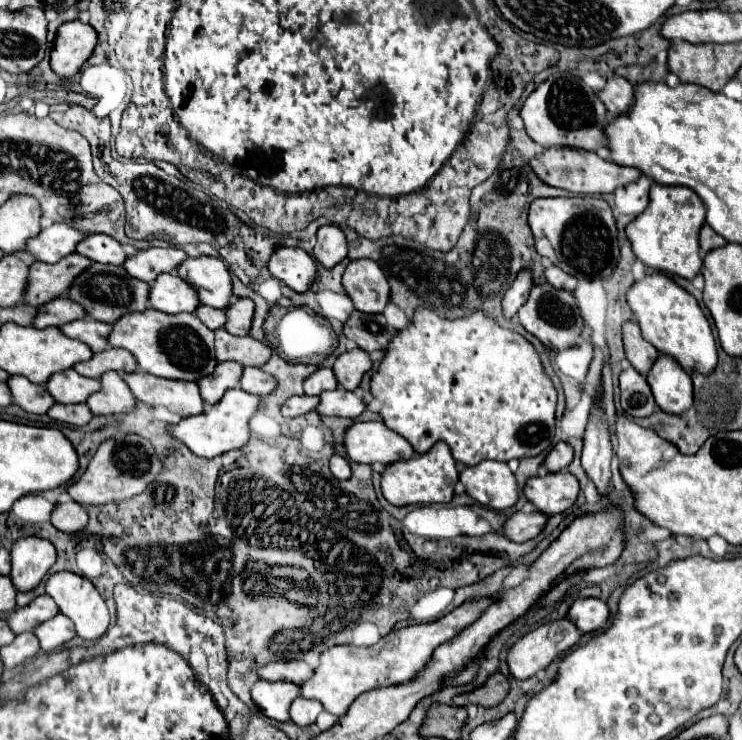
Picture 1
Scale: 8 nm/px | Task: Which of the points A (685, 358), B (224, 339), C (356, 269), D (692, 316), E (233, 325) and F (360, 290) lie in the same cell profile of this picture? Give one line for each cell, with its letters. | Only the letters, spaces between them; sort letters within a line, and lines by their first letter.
A D
B
C F
E

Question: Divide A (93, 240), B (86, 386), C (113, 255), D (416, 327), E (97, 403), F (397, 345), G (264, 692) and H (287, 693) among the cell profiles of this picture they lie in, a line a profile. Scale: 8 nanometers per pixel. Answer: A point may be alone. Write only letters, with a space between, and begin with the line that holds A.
A C
B
D F
E
G H

